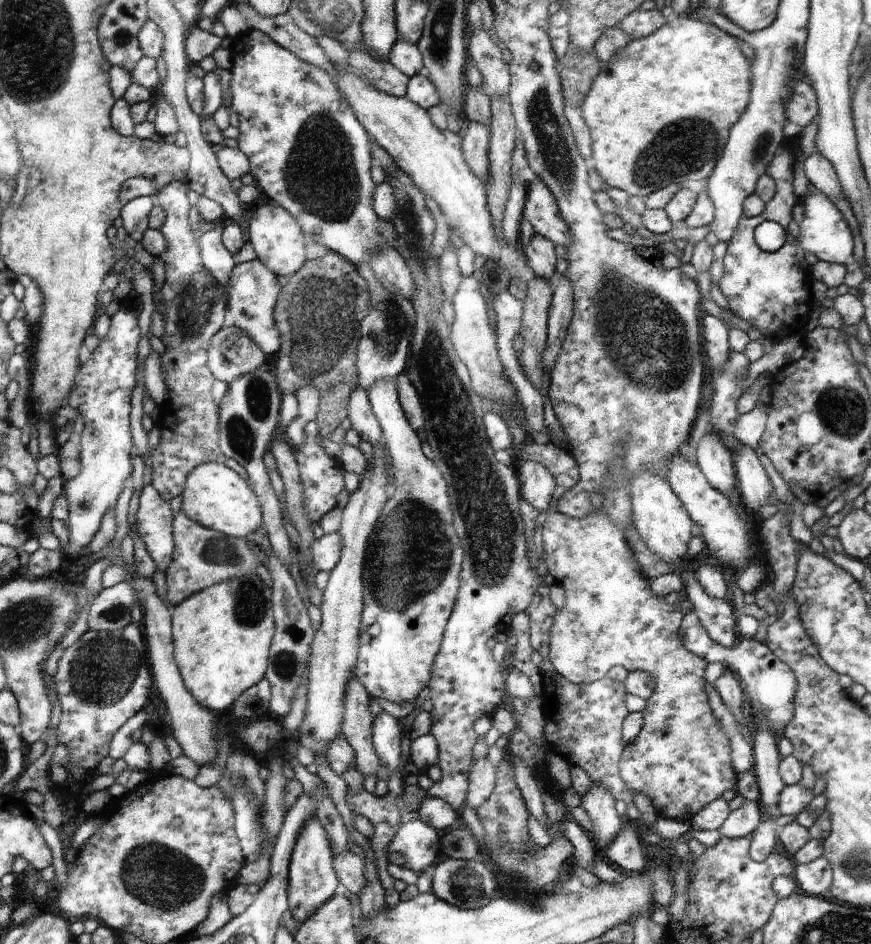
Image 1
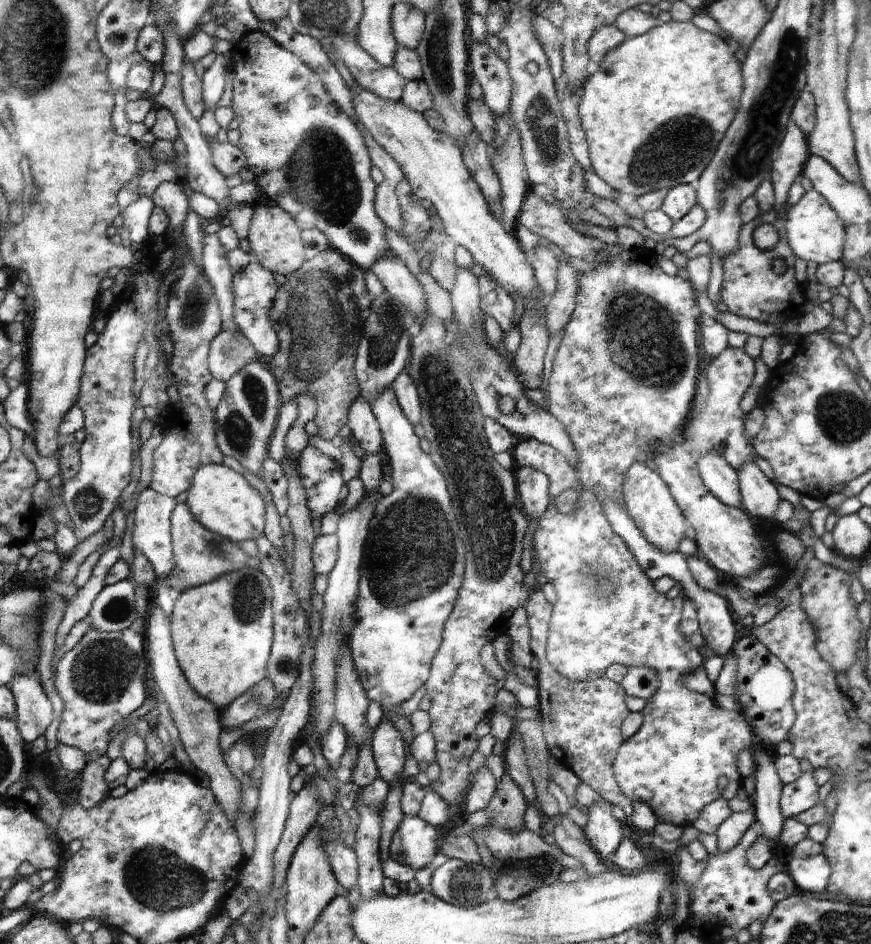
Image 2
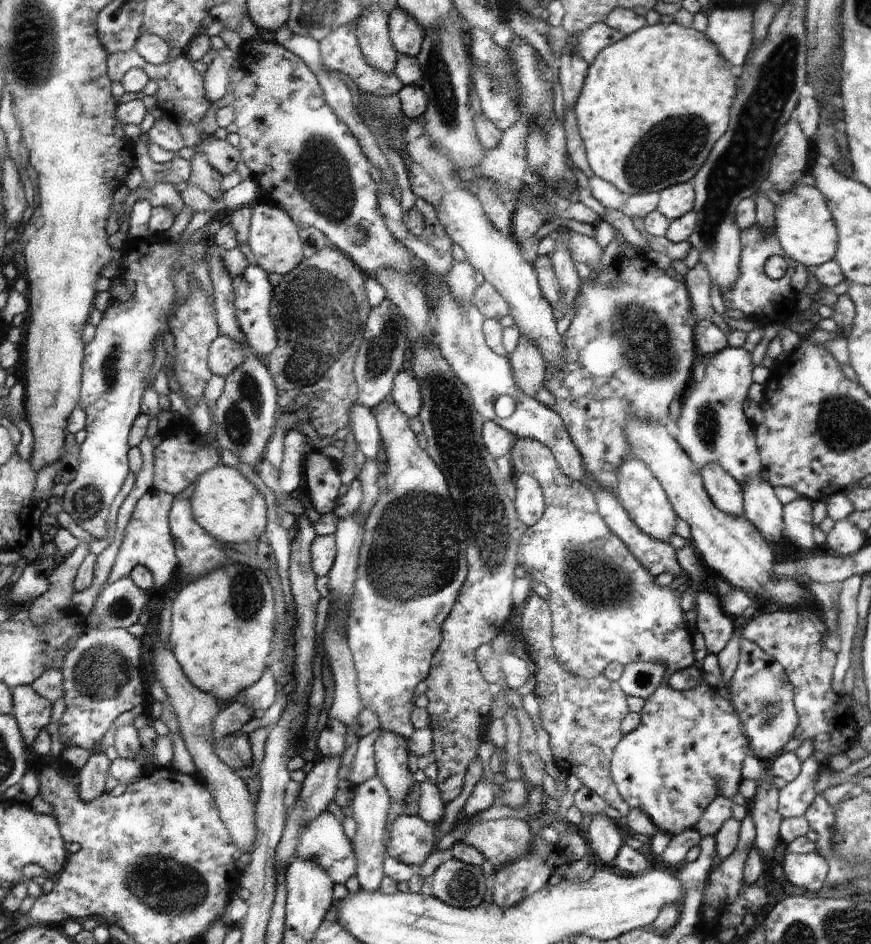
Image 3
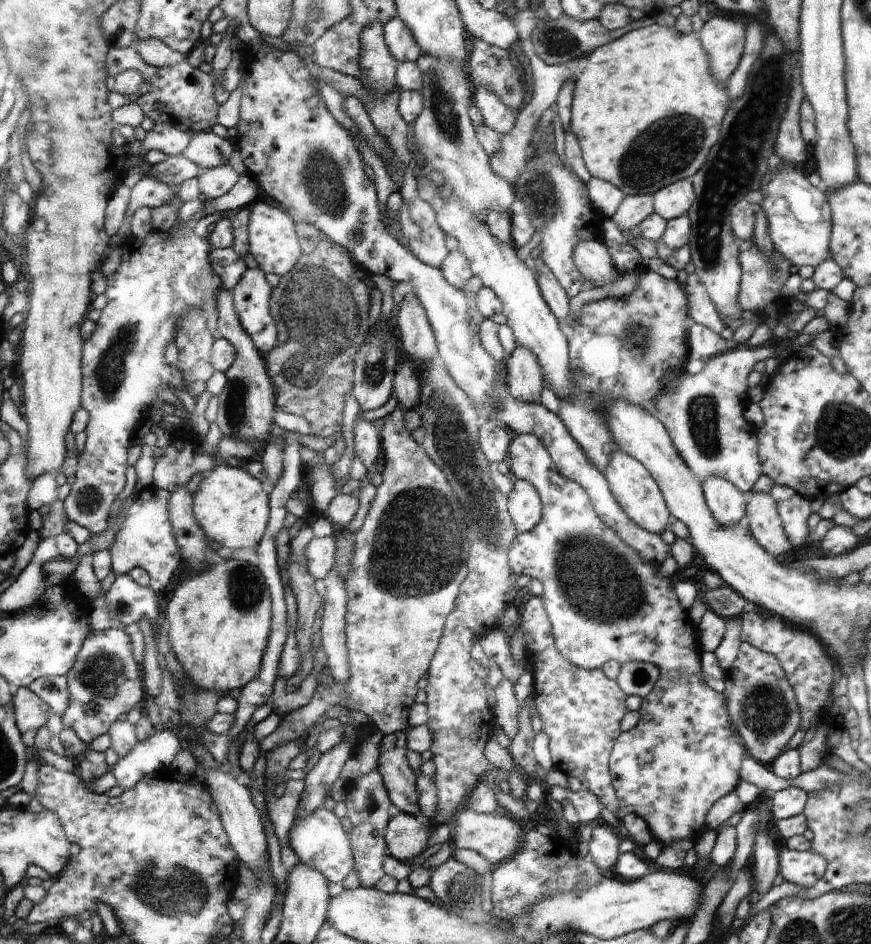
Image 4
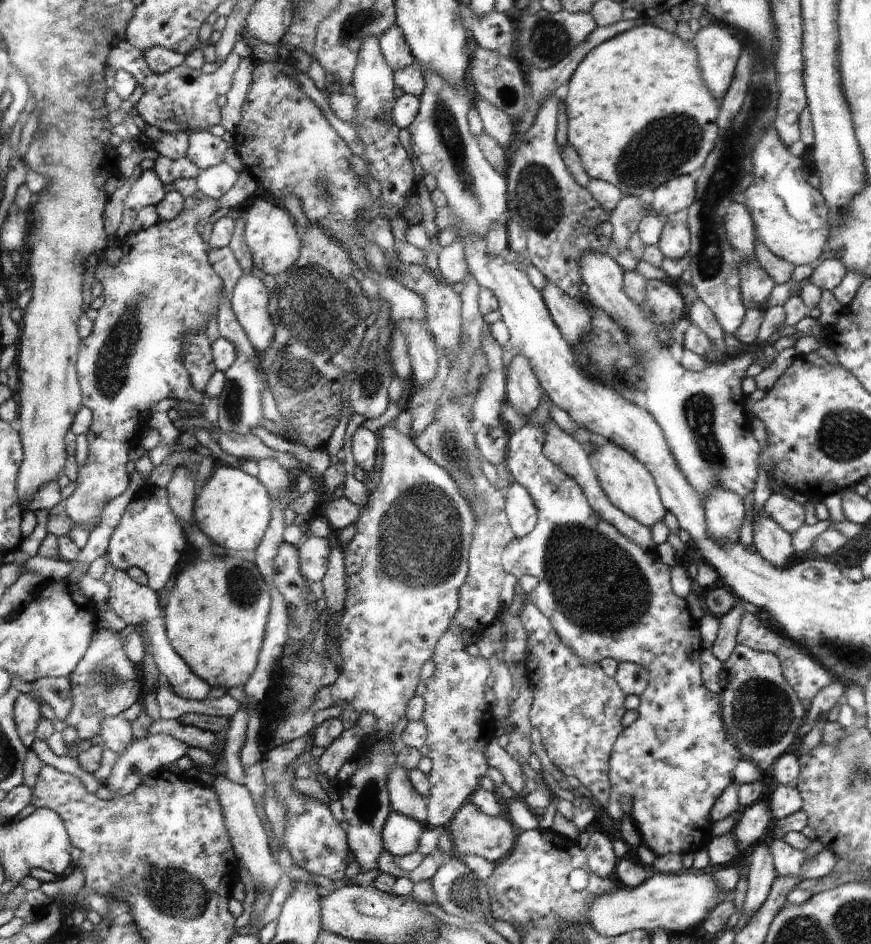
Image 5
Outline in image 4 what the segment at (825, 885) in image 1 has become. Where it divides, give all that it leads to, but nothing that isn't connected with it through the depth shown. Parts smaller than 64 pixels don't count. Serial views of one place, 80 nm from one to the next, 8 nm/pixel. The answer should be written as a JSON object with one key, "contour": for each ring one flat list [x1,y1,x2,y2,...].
{"contour":[[784,847,779,852,779,872,785,881,798,884,802,889,814,886,820,878,826,873,828,868,828,860,820,854,813,851,795,851,788,847]]}

